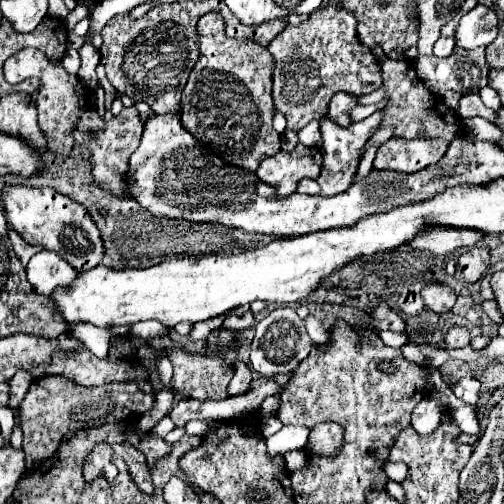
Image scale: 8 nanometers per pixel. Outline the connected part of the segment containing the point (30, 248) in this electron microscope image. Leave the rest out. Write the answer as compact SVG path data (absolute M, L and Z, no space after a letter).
M10 229L8 231L8 237L10 237L10 241L12 241L12 247L14 247L14 253L18 255L18 259L22 261L22 265L26 267L28 265L28 261L30 261L30 257L34 255L34 253L38 253L38 251L42 251L42 247L40 245L30 245L30 243L26 243L14 229Z

